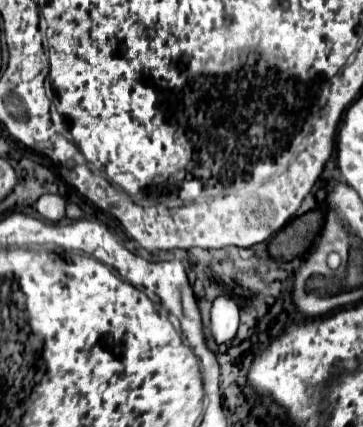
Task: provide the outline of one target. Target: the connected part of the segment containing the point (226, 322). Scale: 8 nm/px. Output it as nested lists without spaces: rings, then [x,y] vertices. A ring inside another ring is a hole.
[[[218,297],[212,305],[212,319],[210,319],[210,331],[216,341],[216,345],[222,345],[230,339],[234,339],[238,331],[238,303],[232,297]]]

